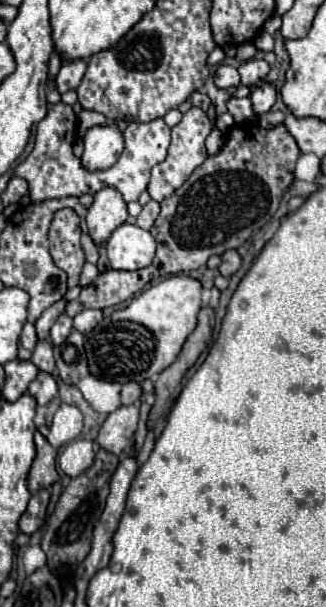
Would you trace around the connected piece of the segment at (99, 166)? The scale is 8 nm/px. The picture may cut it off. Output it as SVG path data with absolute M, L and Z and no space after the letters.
M116 124L94 126L84 136L84 154L80 162L90 172L106 170L116 164L122 150L124 150L124 138Z

